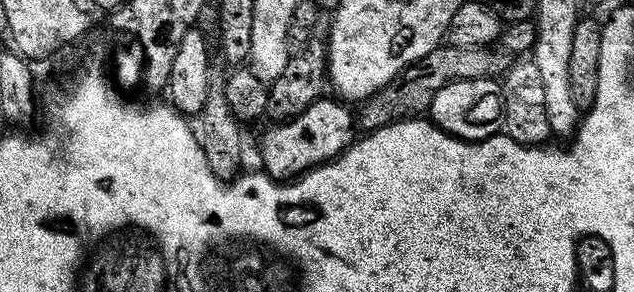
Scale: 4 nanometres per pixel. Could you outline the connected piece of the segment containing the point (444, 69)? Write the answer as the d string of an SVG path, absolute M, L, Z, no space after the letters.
M449 42L431 50L427 56L410 64L392 82L388 82L376 94L361 101L356 112L356 124L359 129L373 130L395 124L401 120L412 120L429 113L430 103L435 94L444 86L461 80L492 80L506 75L512 60L504 52L490 46L469 48L456 46Z

